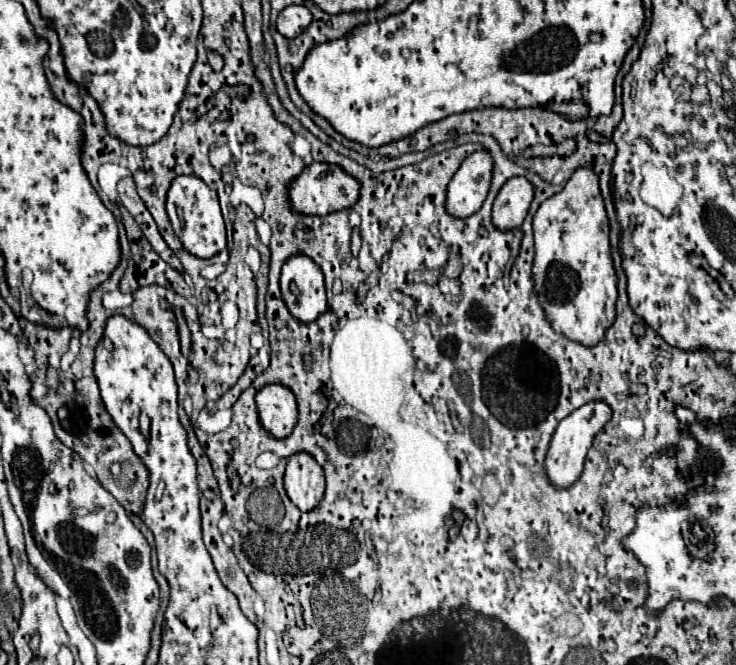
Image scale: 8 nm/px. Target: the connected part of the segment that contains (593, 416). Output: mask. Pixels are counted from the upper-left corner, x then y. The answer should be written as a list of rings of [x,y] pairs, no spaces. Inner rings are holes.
[[[586,403],[580,409],[576,409],[574,413],[570,413],[566,419],[560,421],[560,427],[556,429],[552,441],[550,441],[550,449],[544,461],[544,469],[546,469],[546,477],[548,481],[558,487],[558,489],[568,489],[582,473],[584,469],[584,459],[588,449],[592,447],[592,441],[596,437],[596,433],[612,419],[612,409],[606,403]]]

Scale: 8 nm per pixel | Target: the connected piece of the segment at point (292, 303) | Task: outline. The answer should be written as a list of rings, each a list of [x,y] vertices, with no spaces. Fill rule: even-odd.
[[[304,255],[290,257],[284,263],[280,289],[288,311],[298,321],[312,323],[328,311],[324,275],[320,267]]]

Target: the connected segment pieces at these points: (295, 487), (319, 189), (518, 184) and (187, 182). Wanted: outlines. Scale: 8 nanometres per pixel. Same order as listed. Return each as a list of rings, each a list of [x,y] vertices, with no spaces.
[[[298,453],[288,459],[284,489],[290,501],[302,511],[312,511],[324,497],[324,471],[322,467],[308,455]]]
[[[312,163],[304,167],[304,173],[300,173],[300,177],[292,181],[292,189],[288,189],[288,201],[292,201],[292,209],[304,215],[328,215],[340,209],[348,209],[358,201],[358,195],[360,183],[340,167],[326,163]]]
[[[524,177],[508,179],[492,205],[492,223],[496,229],[516,229],[522,225],[534,197],[534,187]]]
[[[194,175],[176,177],[168,191],[166,211],[174,233],[182,241],[184,249],[188,249],[192,255],[200,259],[210,259],[226,249],[226,229],[218,205],[218,195],[200,177]]]

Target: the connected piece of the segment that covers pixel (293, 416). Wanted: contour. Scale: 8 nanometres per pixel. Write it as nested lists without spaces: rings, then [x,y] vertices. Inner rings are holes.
[[[266,385],[256,395],[256,407],[260,425],[276,439],[284,439],[292,433],[298,421],[298,409],[294,393],[284,385]]]

